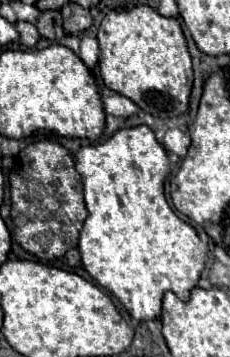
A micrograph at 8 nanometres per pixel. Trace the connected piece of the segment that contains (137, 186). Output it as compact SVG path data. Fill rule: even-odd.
M148 126L118 130L104 144L82 146L76 152L76 170L82 176L84 200L88 218L80 230L78 250L84 269L102 288L114 294L122 306L136 320L160 318L160 304L164 292L172 290L180 300L188 300L190 290L198 284L204 270L206 246L200 242L196 230L180 220L166 202L164 178L170 170L166 150L158 144Z

